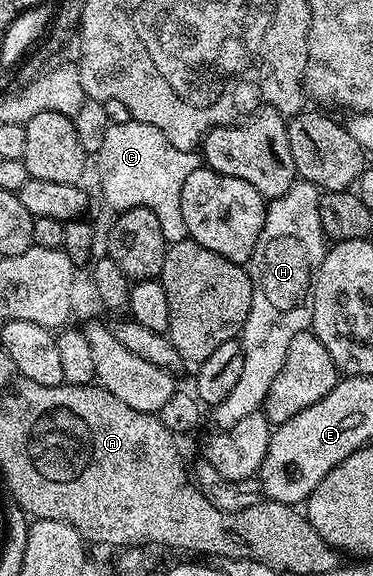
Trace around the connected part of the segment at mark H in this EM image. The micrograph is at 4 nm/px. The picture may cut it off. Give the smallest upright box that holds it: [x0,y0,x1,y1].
[212,180,326,430]

